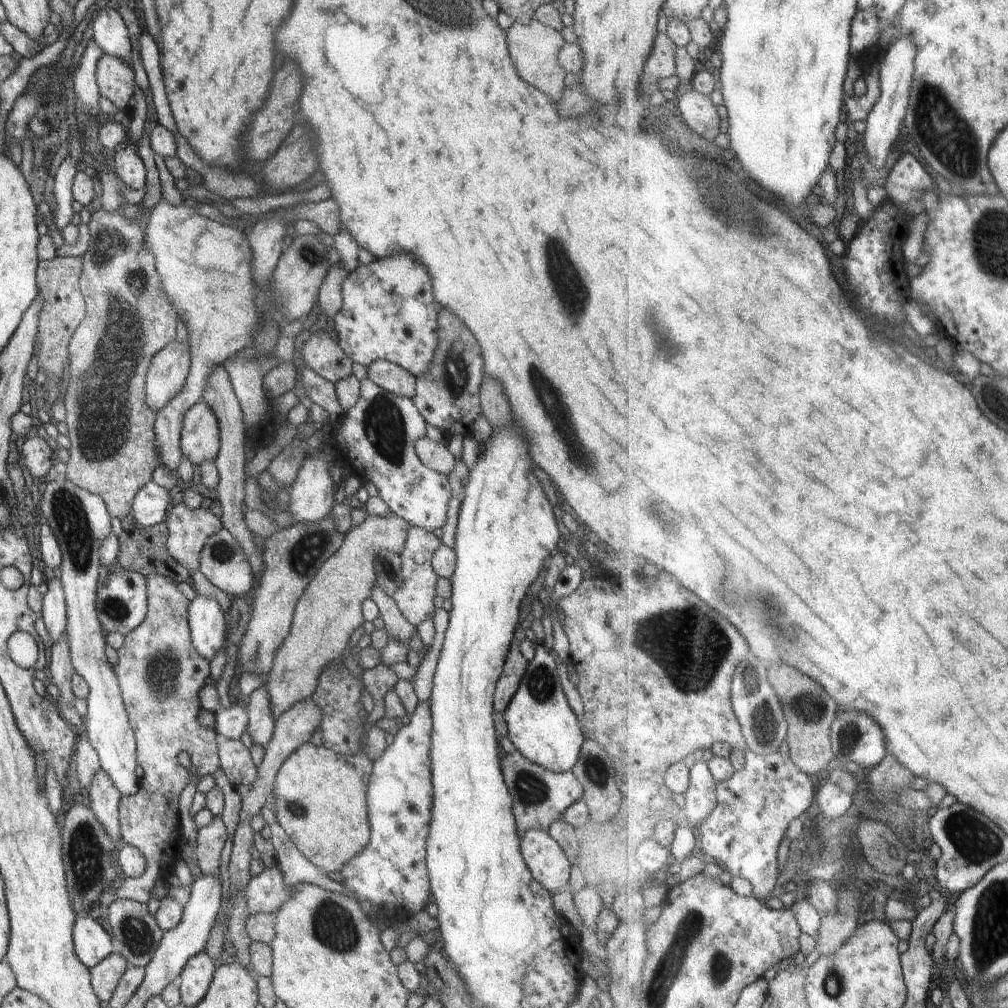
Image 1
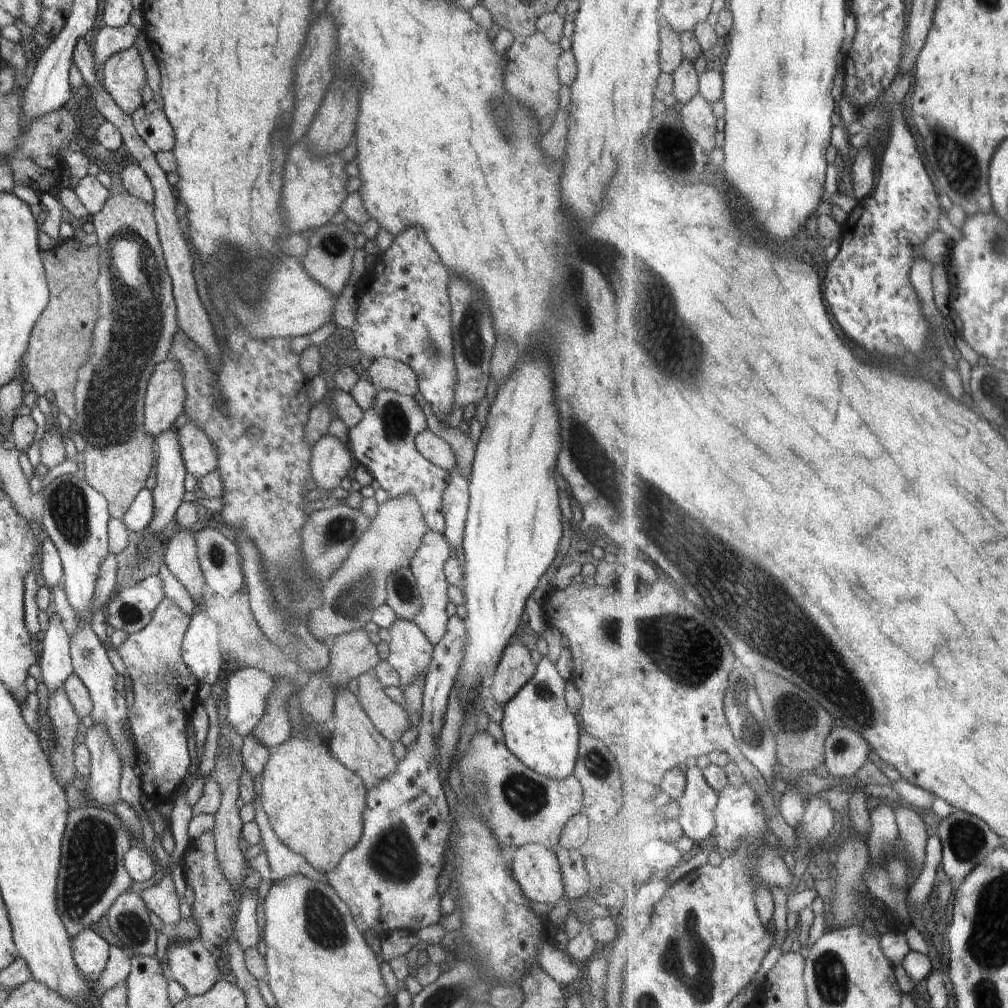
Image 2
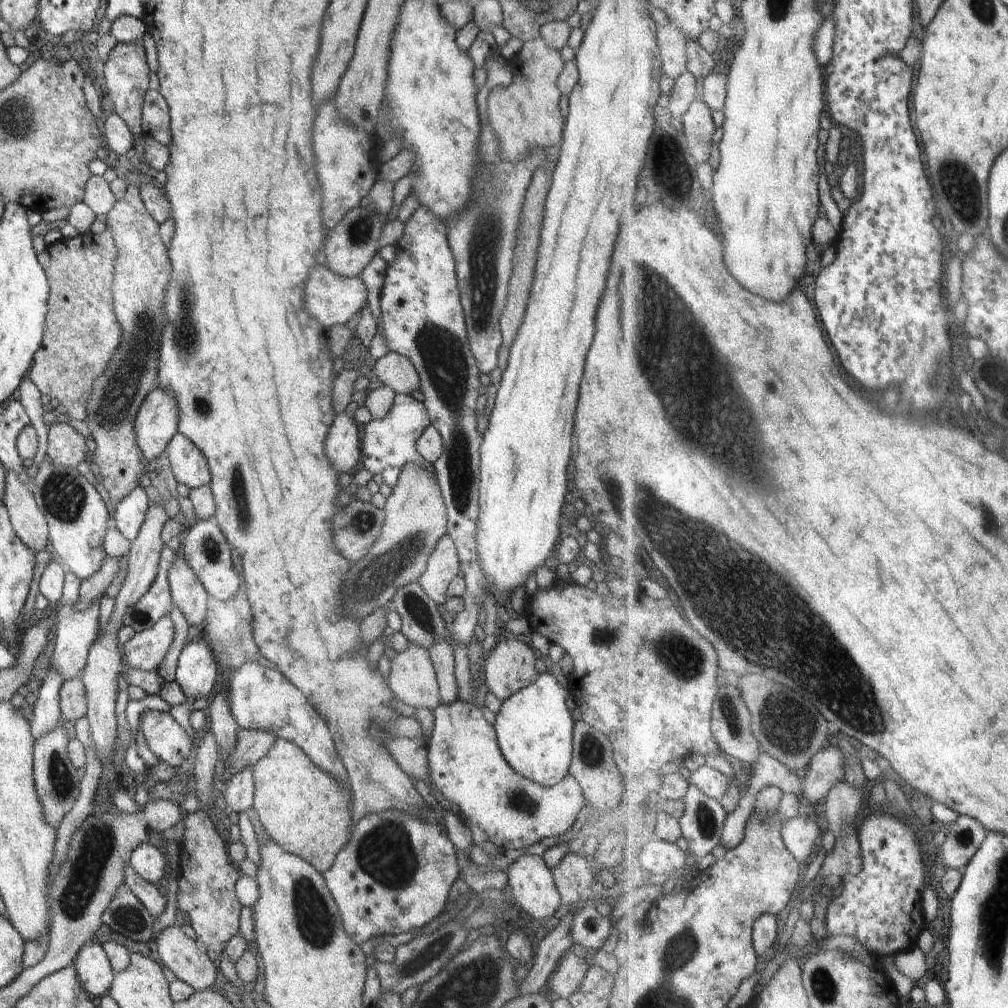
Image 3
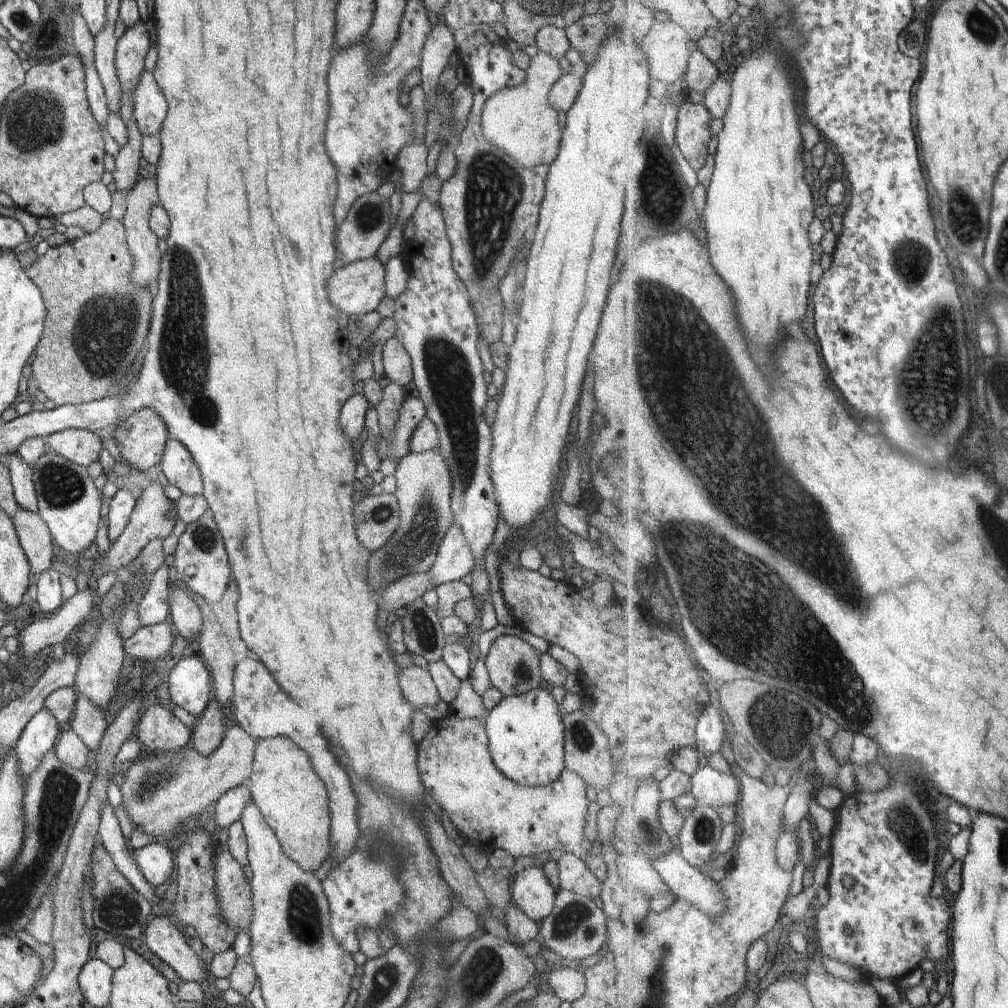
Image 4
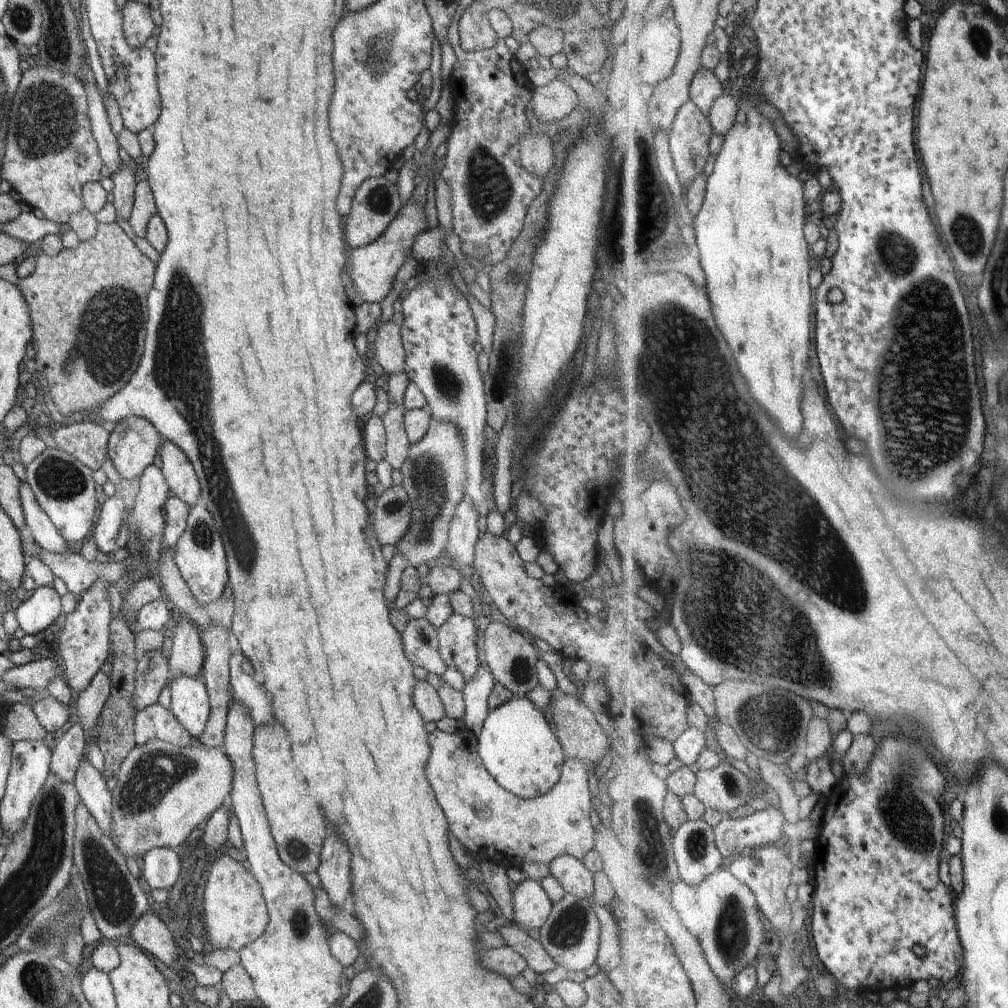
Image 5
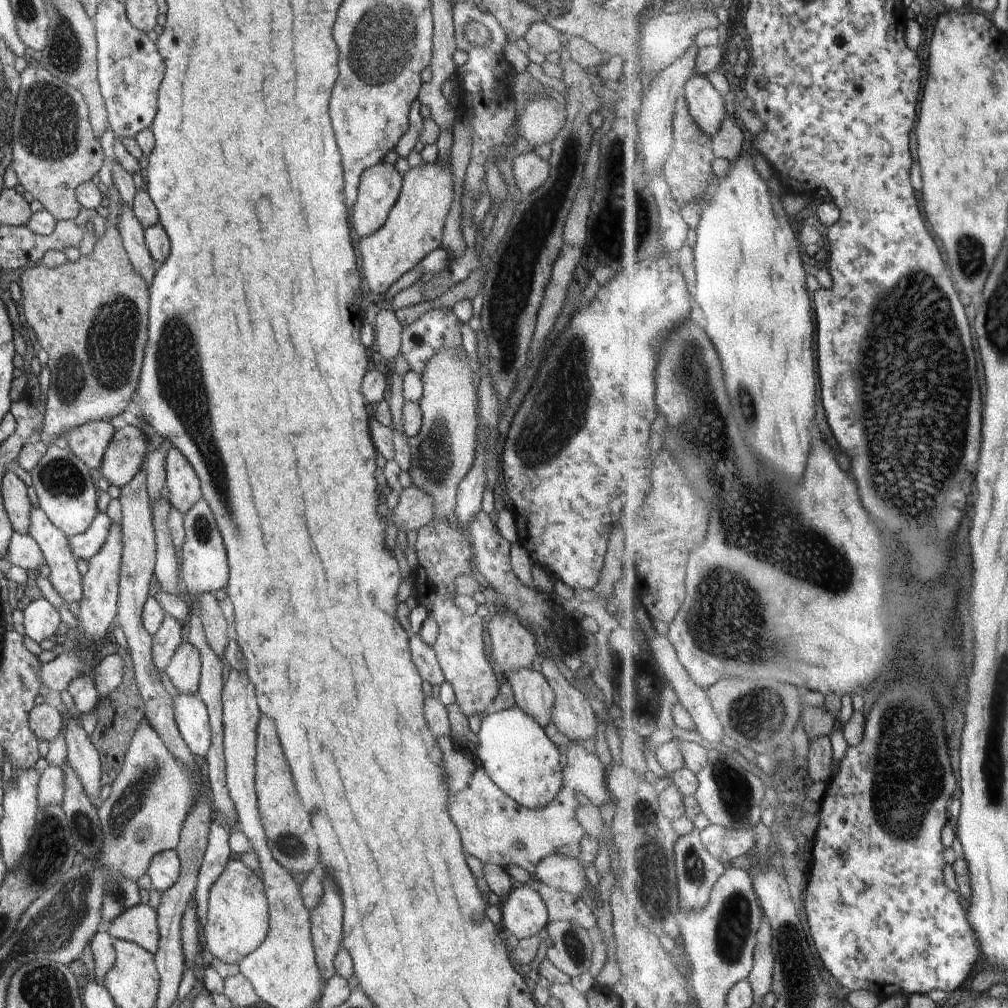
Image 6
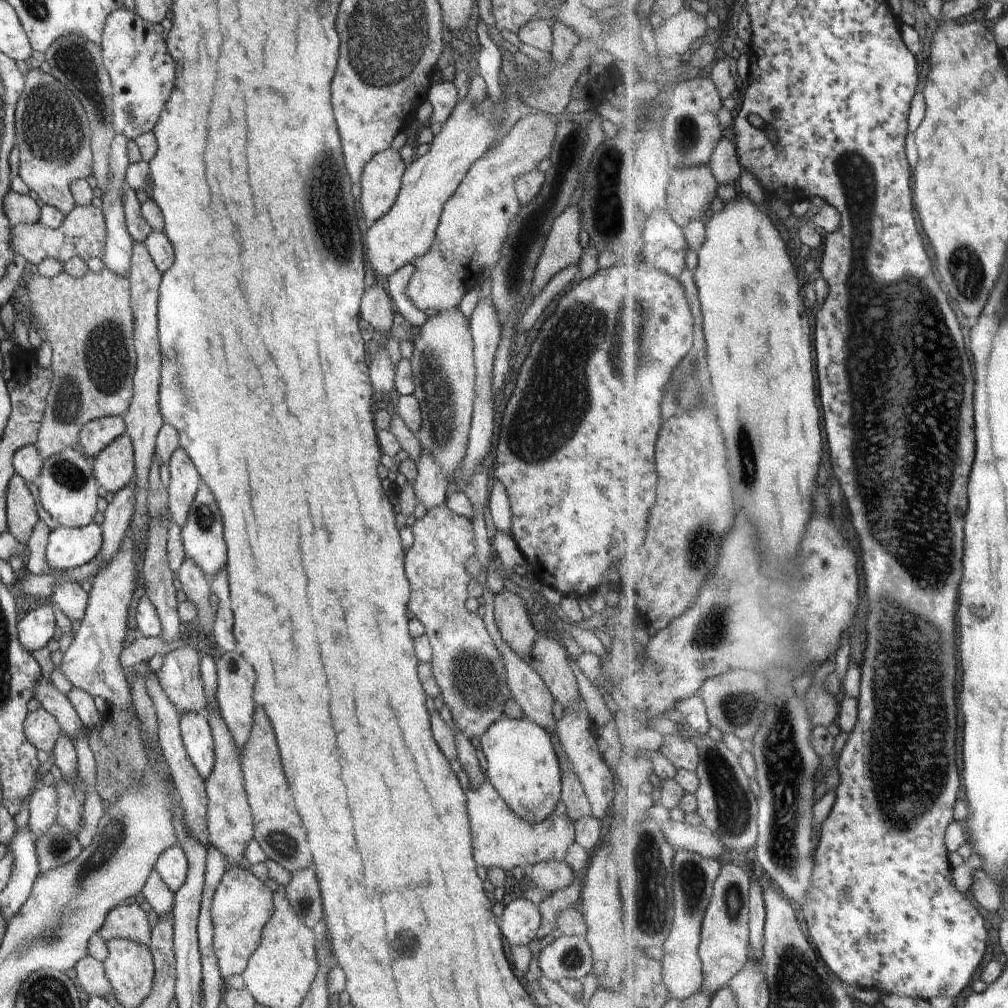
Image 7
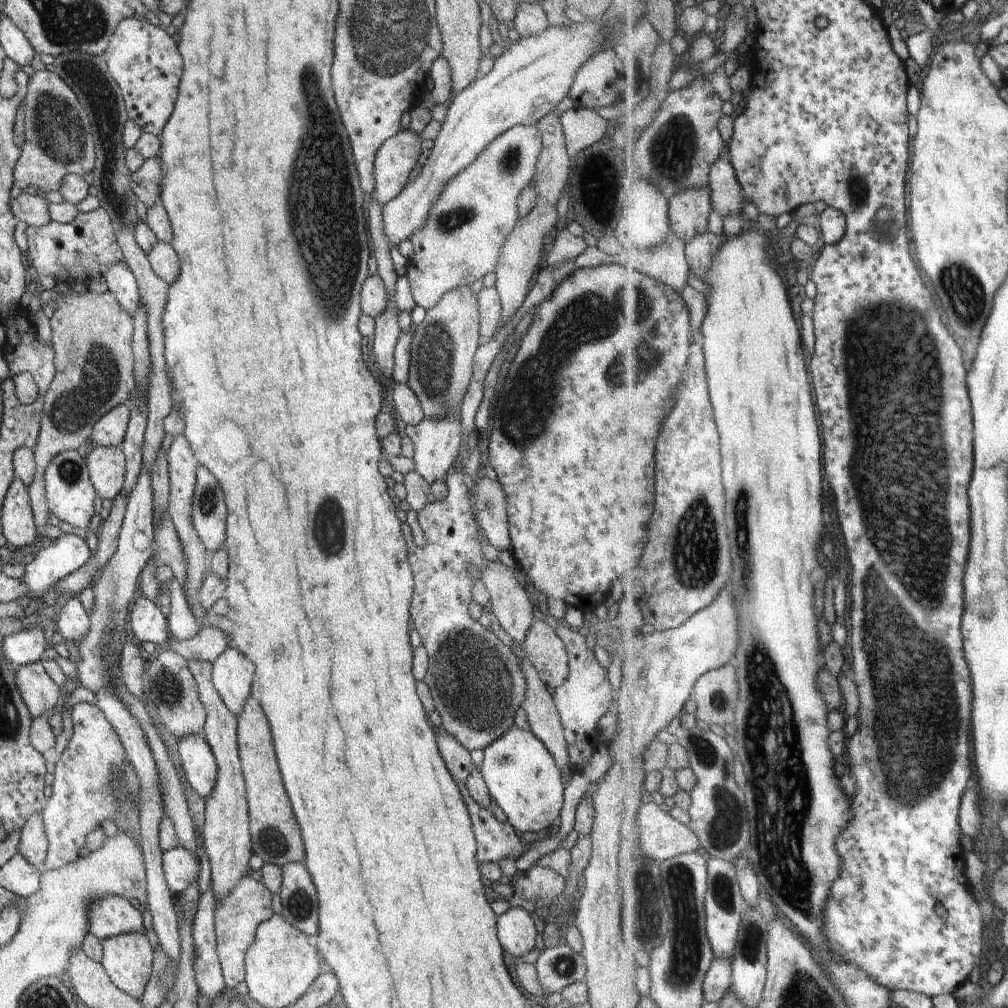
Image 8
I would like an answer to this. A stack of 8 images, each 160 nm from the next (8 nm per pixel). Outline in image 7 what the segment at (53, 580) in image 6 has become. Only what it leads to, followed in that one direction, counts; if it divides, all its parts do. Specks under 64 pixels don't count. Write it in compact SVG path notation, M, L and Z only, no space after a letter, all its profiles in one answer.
M58 580L54 584L51 599L60 606L62 614L68 616L68 620L78 624L84 619L89 593L84 591L80 583Z

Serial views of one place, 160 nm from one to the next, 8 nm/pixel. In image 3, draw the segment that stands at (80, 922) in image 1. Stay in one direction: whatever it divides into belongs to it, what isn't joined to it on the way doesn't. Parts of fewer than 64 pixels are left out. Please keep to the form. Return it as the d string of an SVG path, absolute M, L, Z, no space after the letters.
M93 941L82 946L78 950L74 968L77 970L80 985L88 995L102 997L109 992L116 973L100 943Z

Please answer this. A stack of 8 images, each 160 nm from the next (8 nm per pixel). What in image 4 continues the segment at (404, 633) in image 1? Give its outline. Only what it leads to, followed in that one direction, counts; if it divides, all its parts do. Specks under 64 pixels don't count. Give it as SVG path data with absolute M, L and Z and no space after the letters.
M416 665L401 669L399 686L405 700L414 709L436 706L441 701L428 670Z

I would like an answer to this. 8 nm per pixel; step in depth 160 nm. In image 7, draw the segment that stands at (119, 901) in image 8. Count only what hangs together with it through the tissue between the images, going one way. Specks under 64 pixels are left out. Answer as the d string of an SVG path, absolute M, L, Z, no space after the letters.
M136 902L119 904L108 912L104 925L97 934L104 941L124 938L148 948L151 942L148 913Z

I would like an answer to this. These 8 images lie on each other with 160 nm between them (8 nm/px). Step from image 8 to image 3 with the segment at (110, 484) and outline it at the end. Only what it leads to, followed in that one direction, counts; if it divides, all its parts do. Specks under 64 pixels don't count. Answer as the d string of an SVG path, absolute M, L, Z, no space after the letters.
M160 386L146 396L136 420L134 436L148 464L162 458L172 436L178 432L178 404L174 392Z

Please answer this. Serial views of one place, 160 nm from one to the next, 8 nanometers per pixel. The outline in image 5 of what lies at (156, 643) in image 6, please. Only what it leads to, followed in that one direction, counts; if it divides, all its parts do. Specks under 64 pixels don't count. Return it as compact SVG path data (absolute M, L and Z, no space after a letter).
M152 650L152 652L144 652L142 654L140 651L136 651L136 671L135 671L135 686L134 686L134 712L137 713L148 706L158 703L158 696L163 688L165 688L169 683L169 663L168 659L164 657L161 650Z

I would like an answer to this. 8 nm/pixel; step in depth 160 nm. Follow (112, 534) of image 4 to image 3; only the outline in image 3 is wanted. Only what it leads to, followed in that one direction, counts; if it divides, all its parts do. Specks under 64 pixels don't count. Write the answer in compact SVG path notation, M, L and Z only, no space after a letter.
M141 487L134 488L126 498L122 498L122 502L118 502L116 516L112 521L130 543L138 537L150 506L146 492Z

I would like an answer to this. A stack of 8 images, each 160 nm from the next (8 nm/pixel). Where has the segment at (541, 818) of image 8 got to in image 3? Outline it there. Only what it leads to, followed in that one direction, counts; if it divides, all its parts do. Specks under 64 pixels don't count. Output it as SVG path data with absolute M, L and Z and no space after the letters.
M551 671L539 674L530 686L522 688L502 702L494 718L494 733L506 764L541 786L554 786L569 775L573 754L574 713L568 710L568 688Z

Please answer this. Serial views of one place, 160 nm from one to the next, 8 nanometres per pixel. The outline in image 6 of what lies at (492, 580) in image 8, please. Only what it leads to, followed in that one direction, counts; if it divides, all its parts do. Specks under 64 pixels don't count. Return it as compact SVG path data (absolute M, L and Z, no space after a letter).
M505 610L502 614L495 613L492 620L488 622L490 634L490 644L492 649L492 658L499 665L503 672L503 677L508 672L520 670L520 668L531 669L533 662L537 658L535 636L527 626L522 626L518 618Z

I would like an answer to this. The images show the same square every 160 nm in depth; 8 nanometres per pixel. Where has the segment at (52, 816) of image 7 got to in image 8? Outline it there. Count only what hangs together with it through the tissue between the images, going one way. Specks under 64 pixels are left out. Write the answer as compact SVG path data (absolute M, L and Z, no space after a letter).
M41 813L33 814L21 828L17 852L35 867L41 867L48 848L47 836Z

